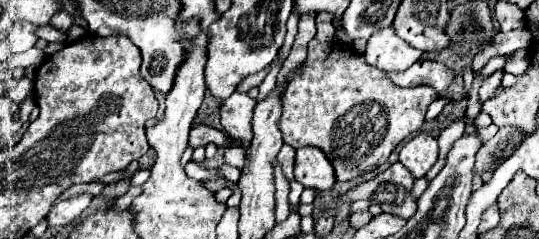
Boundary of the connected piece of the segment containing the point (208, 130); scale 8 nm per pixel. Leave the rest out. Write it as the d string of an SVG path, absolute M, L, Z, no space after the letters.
M198 124L190 130L190 146L192 148L198 148L198 146L206 146L214 142L216 146L240 146L240 142L228 138L224 132L212 128L212 126L206 126L206 124Z

